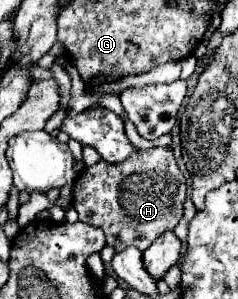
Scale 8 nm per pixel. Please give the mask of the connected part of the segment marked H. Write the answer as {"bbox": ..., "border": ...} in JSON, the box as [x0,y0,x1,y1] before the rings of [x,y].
{"bbox":[73,148,187,252],"border":[[[149,148],[149,150],[133,152],[133,156],[129,156],[129,160],[123,160],[121,164],[109,164],[101,160],[93,166],[85,166],[73,184],[73,208],[77,210],[81,222],[89,226],[97,226],[105,232],[107,244],[113,246],[115,252],[121,252],[127,246],[135,246],[143,252],[163,232],[173,230],[177,226],[177,222],[183,216],[185,194],[187,194],[185,176],[181,174],[175,162],[173,150],[171,148]]]}

